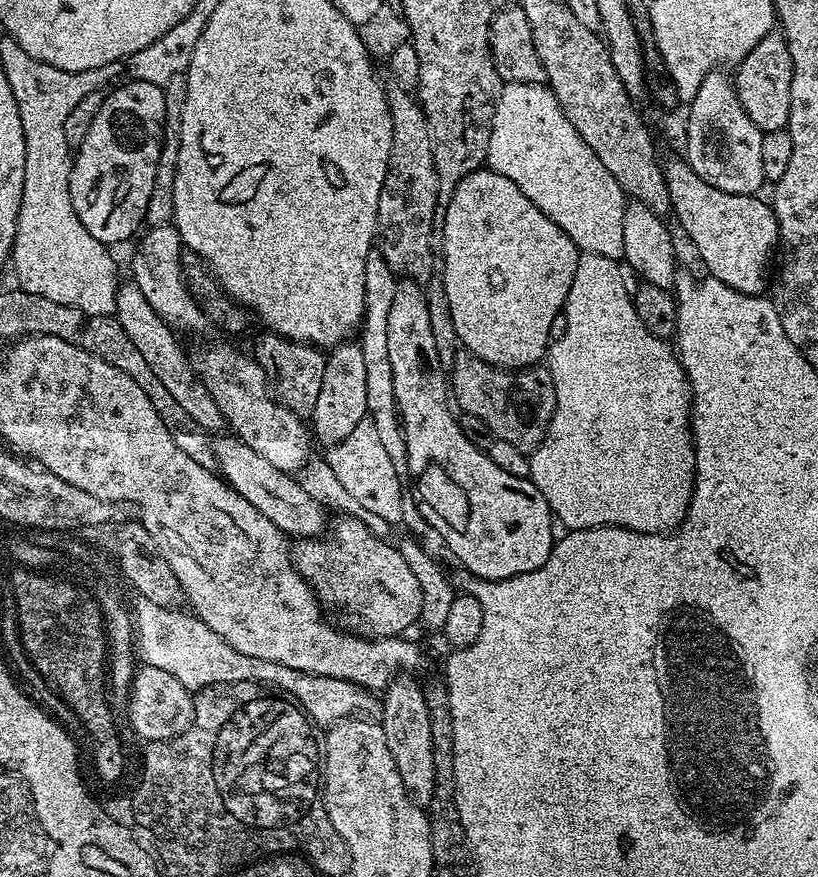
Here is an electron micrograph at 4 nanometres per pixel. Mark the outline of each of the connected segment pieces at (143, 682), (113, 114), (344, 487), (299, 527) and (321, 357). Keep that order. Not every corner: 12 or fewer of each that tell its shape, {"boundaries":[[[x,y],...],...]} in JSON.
{"boundaries":[[[133,674],[128,720],[144,742],[181,736],[194,696],[174,674]],[[163,87],[105,95],[68,175],[98,242],[141,231],[164,145]],[[371,418],[327,449],[328,468],[360,508],[403,521],[406,491]],[[235,438],[222,478],[289,538],[320,538],[324,508],[290,472]],[[261,331],[254,359],[280,403],[311,417],[326,356]]]}

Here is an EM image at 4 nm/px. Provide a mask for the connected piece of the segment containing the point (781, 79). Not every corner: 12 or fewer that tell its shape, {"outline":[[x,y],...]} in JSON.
{"outline":[[769,34],[735,65],[742,110],[763,133],[790,118],[788,41]]}

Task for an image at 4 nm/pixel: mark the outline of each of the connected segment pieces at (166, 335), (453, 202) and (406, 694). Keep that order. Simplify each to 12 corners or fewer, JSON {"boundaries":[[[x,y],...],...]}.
{"boundaries":[[[136,284],[114,318],[178,406],[215,434],[225,423],[177,333]],[[510,178],[442,212],[463,351],[545,359],[581,251]],[[424,688],[383,689],[382,734],[415,804],[431,805],[434,738]]]}

